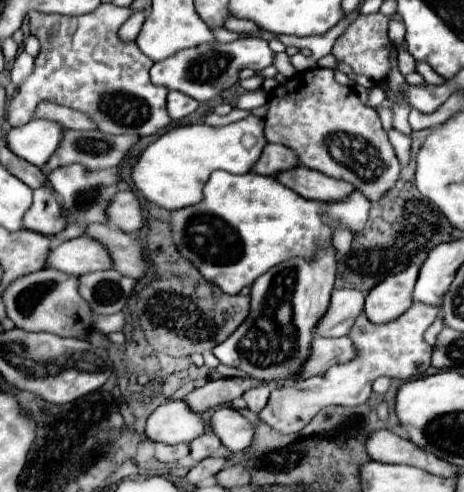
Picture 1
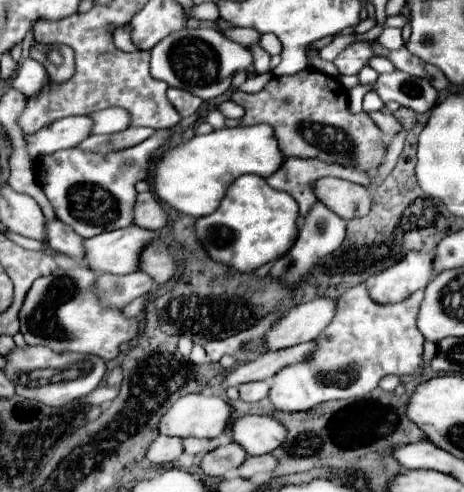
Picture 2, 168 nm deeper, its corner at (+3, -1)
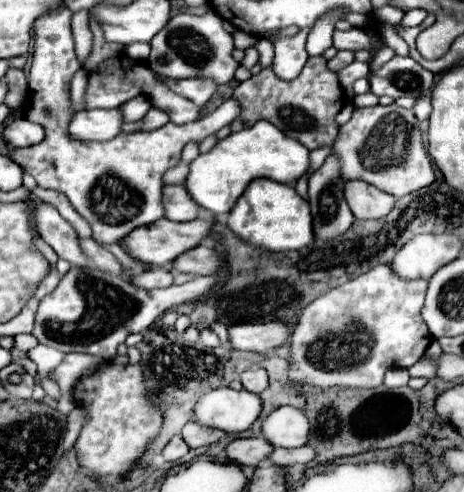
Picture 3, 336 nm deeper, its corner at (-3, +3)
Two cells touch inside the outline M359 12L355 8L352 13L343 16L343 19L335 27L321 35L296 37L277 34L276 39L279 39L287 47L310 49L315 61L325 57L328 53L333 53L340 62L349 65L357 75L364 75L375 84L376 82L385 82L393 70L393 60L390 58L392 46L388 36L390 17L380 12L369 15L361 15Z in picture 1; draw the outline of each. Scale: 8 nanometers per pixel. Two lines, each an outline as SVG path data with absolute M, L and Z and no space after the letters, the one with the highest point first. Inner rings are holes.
M355 8L349 15L343 16L343 19L329 29L329 31L322 33L321 35L308 35L306 37L296 37L291 35L277 34L276 39L279 39L287 47L296 47L297 49L307 48L313 53L313 59L318 61L319 59L332 53L335 40L340 37L342 32L345 32L347 26L353 23L353 20L359 16L360 11Z
M383 13L359 14L345 32L335 40L332 53L340 62L346 63L357 75L368 77L373 83L385 82L393 70L391 43L388 36L390 17Z

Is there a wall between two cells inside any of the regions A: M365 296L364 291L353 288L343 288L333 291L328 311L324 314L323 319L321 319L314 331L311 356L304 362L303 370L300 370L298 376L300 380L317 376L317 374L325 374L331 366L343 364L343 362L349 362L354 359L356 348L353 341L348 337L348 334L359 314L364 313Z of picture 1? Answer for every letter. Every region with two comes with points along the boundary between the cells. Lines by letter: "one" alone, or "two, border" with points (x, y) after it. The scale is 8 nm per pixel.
A: two, border (347, 336), (316, 336), (314, 338)

